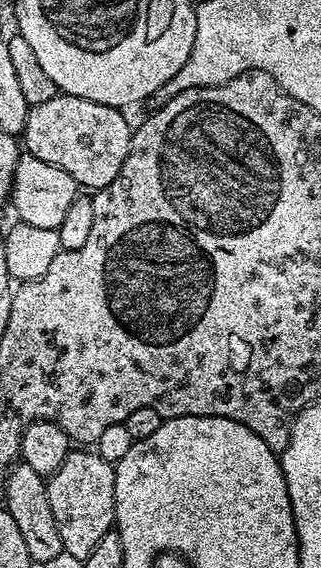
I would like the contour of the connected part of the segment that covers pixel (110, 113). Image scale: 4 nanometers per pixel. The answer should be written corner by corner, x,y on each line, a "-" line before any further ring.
59,93
46,103
37,103
27,110
21,145
61,171
69,171
77,184
87,191
104,189
121,171
125,155
129,155
133,125
123,118
124,110
113,105
93,103
89,99

